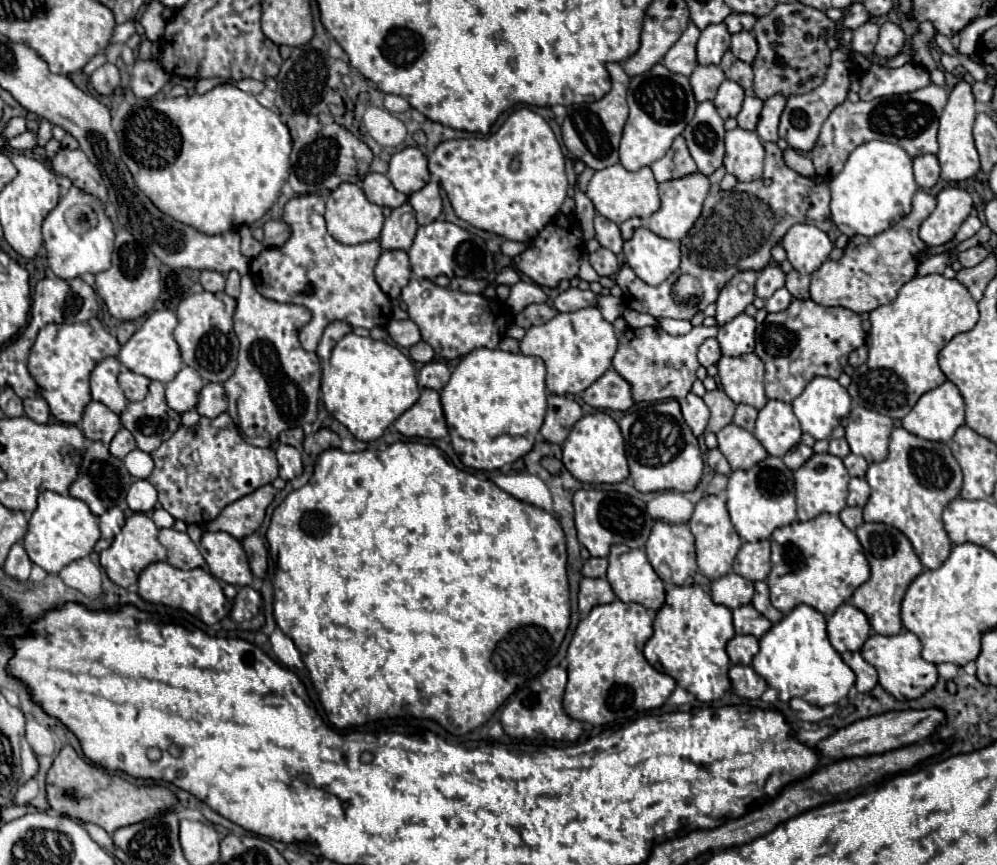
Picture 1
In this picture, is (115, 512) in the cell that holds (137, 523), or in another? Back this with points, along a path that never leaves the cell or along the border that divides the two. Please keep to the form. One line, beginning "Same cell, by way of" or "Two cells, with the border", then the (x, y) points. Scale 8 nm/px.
Two cells, with the border (96, 555), (98, 553), (101, 553), (103, 550), (109, 548), (109, 546), (111, 546), (114, 537), (121, 531), (121, 528), (125, 525), (127, 514)

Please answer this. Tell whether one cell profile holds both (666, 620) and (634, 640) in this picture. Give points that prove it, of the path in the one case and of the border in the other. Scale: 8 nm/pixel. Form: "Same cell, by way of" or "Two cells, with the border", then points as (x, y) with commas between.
Two cells, with the border (653, 622), (654, 630)

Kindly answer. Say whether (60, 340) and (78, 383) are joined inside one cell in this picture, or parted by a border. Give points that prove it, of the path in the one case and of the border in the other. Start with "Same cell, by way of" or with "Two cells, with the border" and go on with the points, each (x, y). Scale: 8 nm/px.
Same cell, by way of (71, 367), (70, 392), (81, 390)

